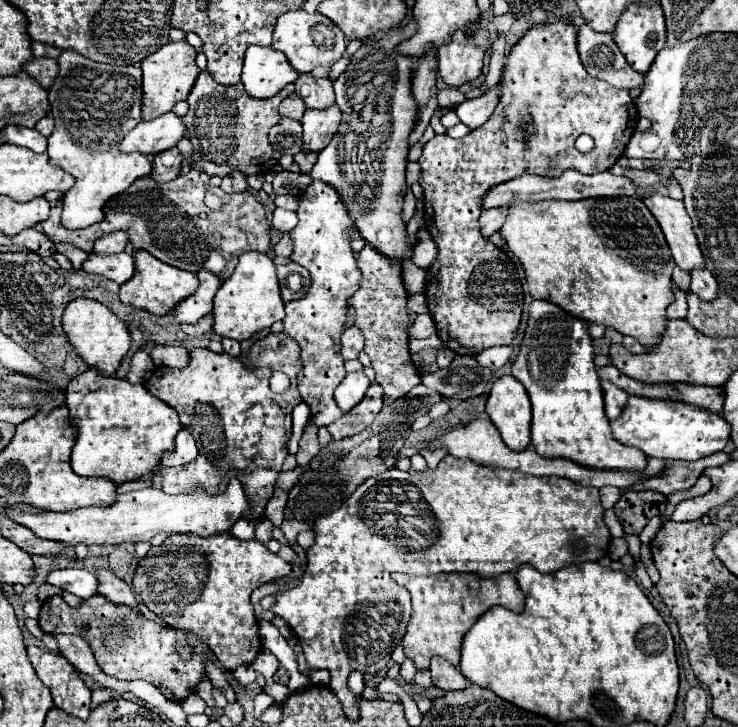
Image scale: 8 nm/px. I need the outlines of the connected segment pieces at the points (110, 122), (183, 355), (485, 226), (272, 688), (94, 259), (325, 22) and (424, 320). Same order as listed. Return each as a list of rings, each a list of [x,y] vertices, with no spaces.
[[[63,50],[57,62],[59,62],[59,74],[53,80],[53,84],[61,84],[61,116],[57,116],[55,130],[49,136],[47,154],[51,158],[51,164],[61,166],[77,180],[75,186],[63,198],[63,216],[61,216],[63,226],[75,230],[103,220],[103,210],[101,210],[103,204],[111,196],[127,190],[133,180],[147,176],[151,172],[151,162],[146,155],[126,154],[119,150],[123,136],[141,122],[141,68],[137,64],[135,66],[99,64],[73,50]]]
[[[155,344],[149,352],[155,366],[185,366],[189,360],[189,350],[181,346],[159,346]]]
[[[493,208],[493,210],[483,210],[479,224],[481,224],[481,234],[483,238],[489,238],[493,232],[497,232],[501,228],[501,224],[505,222],[505,214],[501,208]]]
[[[268,681],[262,690],[264,693],[272,696],[277,703],[283,703],[291,694],[286,685]]]
[[[91,252],[81,268],[87,274],[99,274],[99,276],[105,276],[105,278],[117,282],[117,284],[127,282],[135,272],[133,258],[127,252],[119,252],[119,254],[95,254],[95,252]]]
[[[301,8],[301,10],[285,12],[285,14],[281,14],[277,18],[271,46],[275,50],[281,50],[297,72],[311,72],[317,66],[331,68],[343,56],[343,52],[345,52],[345,36],[337,28],[337,24],[333,20],[329,20],[327,16],[323,16],[319,12],[309,14],[309,12],[305,12]]]
[[[419,314],[409,330],[409,338],[429,338],[435,332],[435,322],[431,314]]]

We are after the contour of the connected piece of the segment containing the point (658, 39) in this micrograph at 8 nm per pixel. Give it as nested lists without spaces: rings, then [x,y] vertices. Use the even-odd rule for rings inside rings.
[[[633,4],[627,8],[613,38],[627,62],[637,72],[645,74],[665,44],[665,18],[659,4],[655,8],[647,4]]]

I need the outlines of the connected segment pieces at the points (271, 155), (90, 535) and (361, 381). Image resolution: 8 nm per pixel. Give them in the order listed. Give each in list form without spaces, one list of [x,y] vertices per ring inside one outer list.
[[[203,70],[187,98],[189,112],[183,118],[193,144],[193,168],[209,176],[225,176],[233,170],[239,170],[245,176],[271,172],[279,164],[281,154],[269,144],[267,132],[281,120],[277,108],[291,92],[295,92],[293,84],[285,86],[277,96],[257,100],[245,92],[241,82],[235,86],[223,86],[217,84],[207,70]]]
[[[231,478],[221,494],[207,494],[203,488],[189,488],[181,494],[165,494],[153,486],[121,494],[111,506],[103,508],[81,508],[71,512],[45,512],[45,514],[25,514],[13,506],[7,508],[15,522],[31,528],[39,538],[59,540],[65,544],[121,544],[121,542],[149,542],[155,534],[199,534],[201,538],[229,532],[231,526],[243,516],[251,516],[251,504],[245,490],[237,478]]]
[[[363,372],[347,374],[343,378],[343,382],[339,384],[339,388],[335,390],[335,402],[337,402],[337,406],[343,412],[349,412],[351,408],[355,408],[363,400],[363,396],[365,396],[369,386],[371,386],[371,382],[369,382],[369,378]]]

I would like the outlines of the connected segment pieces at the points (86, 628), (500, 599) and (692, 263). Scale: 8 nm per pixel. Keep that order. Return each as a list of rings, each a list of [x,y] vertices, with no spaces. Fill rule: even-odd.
[[[61,594],[51,596],[43,602],[39,626],[49,634],[77,634],[81,636],[93,650],[99,668],[113,678],[119,680],[147,680],[155,684],[169,700],[181,702],[189,694],[195,692],[199,678],[205,674],[201,656],[209,654],[209,646],[193,634],[179,634],[173,628],[165,628],[145,618],[143,614],[133,612],[127,606],[117,606],[105,600],[105,596],[93,596],[71,608]],[[177,642],[187,644],[191,648],[191,656],[183,658],[177,652]]]
[[[443,573],[437,576],[393,574],[393,580],[405,586],[411,594],[413,614],[407,634],[403,636],[403,648],[407,658],[411,658],[419,670],[429,668],[429,660],[433,656],[443,656],[457,666],[461,640],[483,612],[487,612],[491,606],[505,606],[513,612],[521,612],[525,604],[525,596],[513,574],[499,574],[493,578],[467,573]]]
[[[659,192],[651,194],[643,202],[659,222],[665,240],[671,248],[675,264],[683,270],[693,270],[697,266],[703,266],[703,254],[699,250],[699,242],[683,202],[663,196]]]

